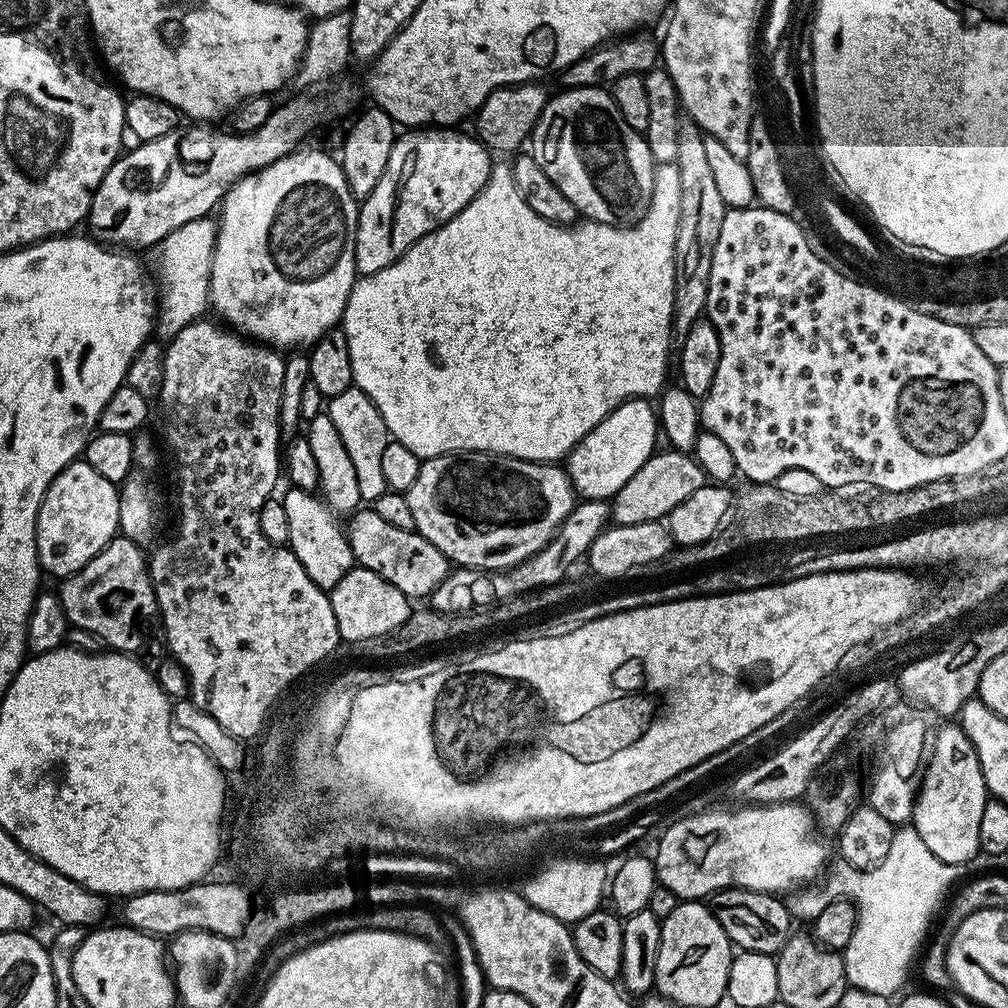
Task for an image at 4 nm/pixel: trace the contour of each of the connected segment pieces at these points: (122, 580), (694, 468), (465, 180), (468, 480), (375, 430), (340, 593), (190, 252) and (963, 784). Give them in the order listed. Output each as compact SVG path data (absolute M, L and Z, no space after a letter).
M117 534L82 570L72 576L63 577L58 595L66 610L66 618L73 629L81 628L84 632L93 632L100 640L105 640L109 649L125 654L140 654L143 648L152 644L152 639L158 636L161 627L160 607L154 594L152 579L148 573L148 560L145 549L126 535Z
M657 450L630 482L618 490L618 494L610 501L610 516L616 524L641 524L642 522L663 521L694 490L704 487L706 477L702 466L696 461L695 455L675 450Z
M408 130L405 136L403 133L397 139L390 150L386 170L382 178L378 178L378 186L374 186L369 196L363 197L358 208L354 258L360 276L378 274L378 270L390 266L403 252L410 250L414 242L454 218L454 214L464 209L486 186L494 163L489 149L475 135L463 136L456 131L460 130Z
M448 452L445 456L431 456L421 463L418 478L406 495L414 513L415 531L425 536L453 565L489 574L513 568L540 552L574 507L572 481L563 467L552 462L495 456L493 452Z
M353 386L327 401L326 415L338 429L338 438L342 438L342 446L346 446L350 462L354 462L354 474L358 478L361 501L374 502L382 493L388 491L386 478L382 475L382 453L390 443L390 437L382 414L378 414L374 402L370 402L370 398L361 388Z
M354 566L344 575L342 582L338 582L338 586L330 590L330 599L334 618L338 622L340 639L344 642L363 642L385 636L386 633L402 626L402 622L406 622L406 618L414 611L413 605L408 605L411 604L409 597L404 596L398 586L386 582L386 578L380 577L374 570L361 566Z
M211 215L198 218L194 222L186 222L186 226L178 226L178 230L166 234L166 238L160 241L155 249L155 252L157 252L154 280L158 285L158 332L161 332L164 338L177 336L182 329L205 315L206 305L209 303L208 279L212 269L212 255L216 245L217 227L217 221Z
M959 723L941 724L944 725L937 732L935 729L930 740L930 751L922 768L910 824L918 830L926 850L930 850L934 858L963 866L981 855L978 826L982 823L982 810L990 797L970 738L966 738Z

